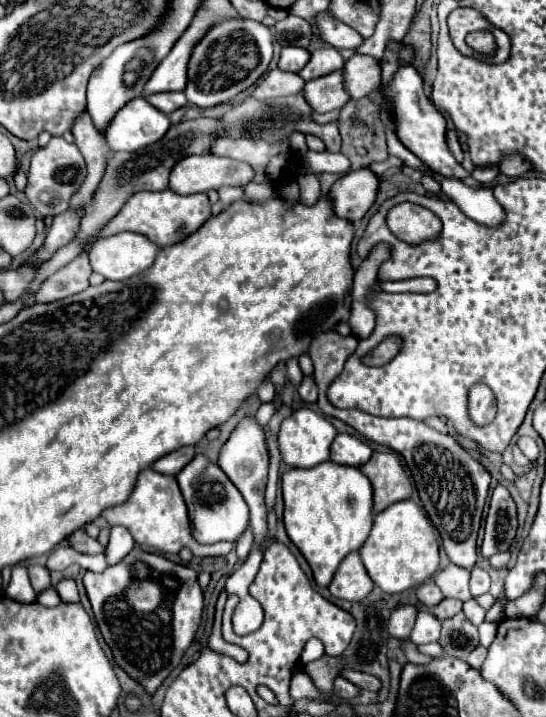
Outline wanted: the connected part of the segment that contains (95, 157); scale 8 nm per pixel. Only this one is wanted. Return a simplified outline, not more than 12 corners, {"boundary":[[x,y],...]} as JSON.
{"boundary":[[87,112],[71,132],[87,162],[87,180],[71,198],[83,208],[105,174],[109,146]]}

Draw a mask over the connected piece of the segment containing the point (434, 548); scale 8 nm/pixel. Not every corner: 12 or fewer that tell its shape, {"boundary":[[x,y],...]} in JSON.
{"boundary":[[413,500],[377,514],[359,554],[389,594],[437,572],[437,530]]}

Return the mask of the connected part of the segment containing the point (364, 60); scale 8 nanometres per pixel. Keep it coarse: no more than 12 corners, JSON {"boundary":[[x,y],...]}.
{"boundary":[[353,54],[343,68],[345,90],[365,98],[381,84],[381,64]]}

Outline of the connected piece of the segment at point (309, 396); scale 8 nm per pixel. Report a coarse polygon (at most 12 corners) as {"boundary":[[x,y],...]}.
{"boundary":[[303,378],[299,396],[303,402],[317,402],[313,378]]}

